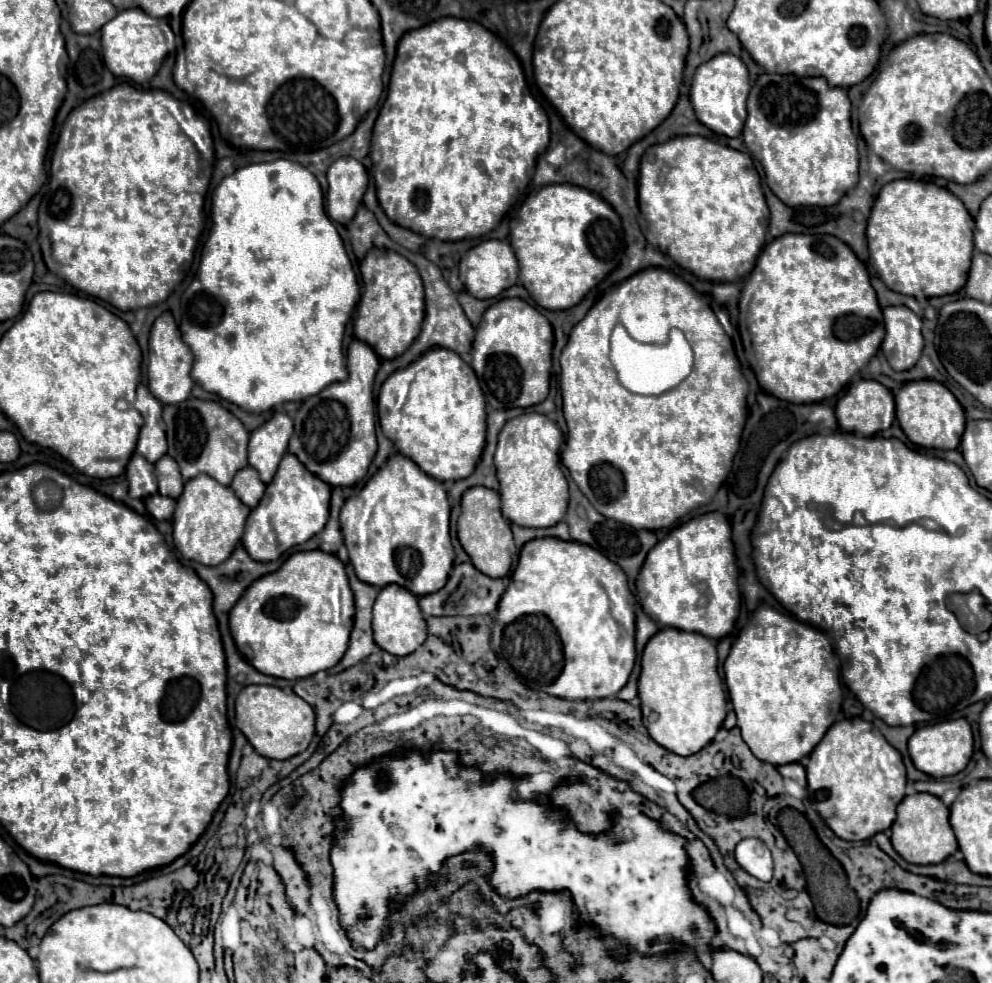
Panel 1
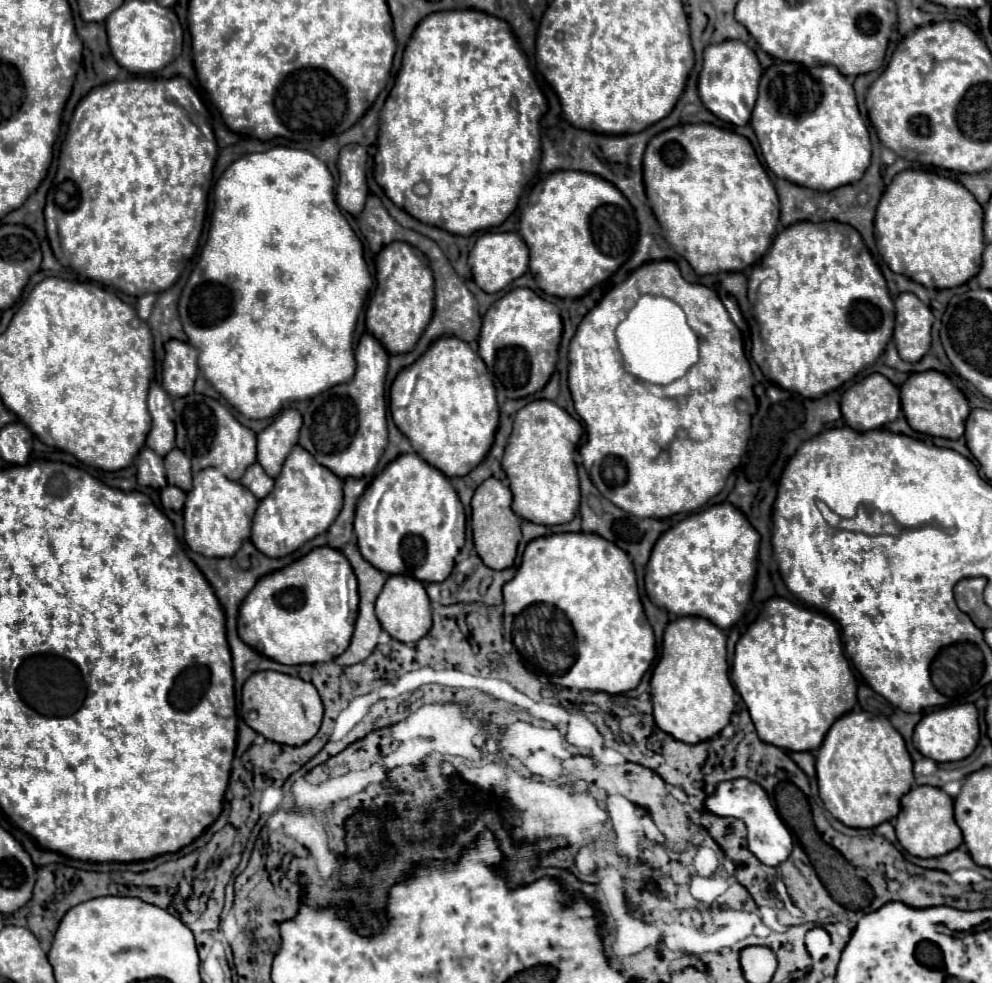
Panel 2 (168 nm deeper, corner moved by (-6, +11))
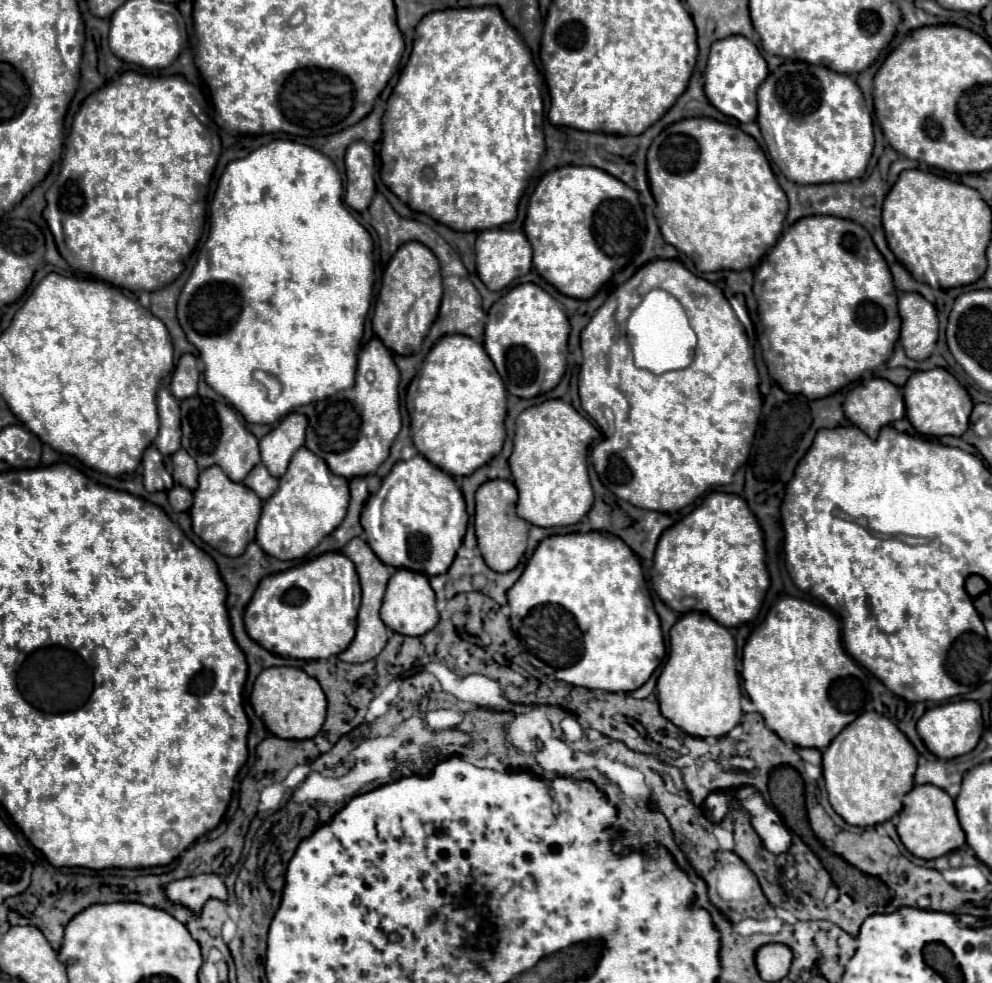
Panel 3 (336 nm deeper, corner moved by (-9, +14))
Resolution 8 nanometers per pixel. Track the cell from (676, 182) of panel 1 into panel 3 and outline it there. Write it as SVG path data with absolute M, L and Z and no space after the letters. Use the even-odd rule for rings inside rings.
M683 119L663 129L647 153L647 177L655 199L655 216L667 243L685 253L697 271L755 267L781 235L787 215L787 195L779 187L759 143L737 127L711 119Z

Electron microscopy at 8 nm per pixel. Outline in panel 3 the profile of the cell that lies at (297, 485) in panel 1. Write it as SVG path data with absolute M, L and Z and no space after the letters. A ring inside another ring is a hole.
M301 447L291 457L291 463L285 471L285 477L283 475L279 477L279 489L273 493L273 497L263 501L263 513L261 513L261 519L259 519L259 525L257 525L257 545L267 555L273 555L273 557L283 559L283 561L305 557L325 535L329 535L343 521L343 517L347 513L347 505L349 505L347 479L337 477L325 465L325 461L321 461L321 457L317 457L309 449Z

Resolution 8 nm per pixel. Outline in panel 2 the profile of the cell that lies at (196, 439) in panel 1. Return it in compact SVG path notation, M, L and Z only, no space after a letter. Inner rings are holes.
M190 394L174 400L176 412L176 446L192 460L194 472L214 466L228 480L240 480L248 466L256 462L256 434L242 426L232 412L218 400L202 394Z

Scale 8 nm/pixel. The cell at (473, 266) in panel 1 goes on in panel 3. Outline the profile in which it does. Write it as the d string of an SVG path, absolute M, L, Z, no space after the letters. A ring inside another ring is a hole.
M487 229L477 235L475 243L475 261L477 275L491 291L505 289L513 279L529 273L531 269L531 245L523 231L505 231L505 229Z

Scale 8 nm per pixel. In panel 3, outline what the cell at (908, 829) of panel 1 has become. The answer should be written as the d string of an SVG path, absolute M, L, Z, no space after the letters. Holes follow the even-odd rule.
M915 785L903 799L897 833L903 845L921 859L937 859L965 845L965 833L957 821L953 799L935 785Z

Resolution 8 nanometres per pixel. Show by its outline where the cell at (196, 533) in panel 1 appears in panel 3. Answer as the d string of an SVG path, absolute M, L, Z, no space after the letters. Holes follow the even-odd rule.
M213 465L199 475L199 487L193 491L193 507L189 511L193 533L207 545L227 557L237 557L255 539L255 527L261 515L261 499L243 483L231 481L221 467Z

